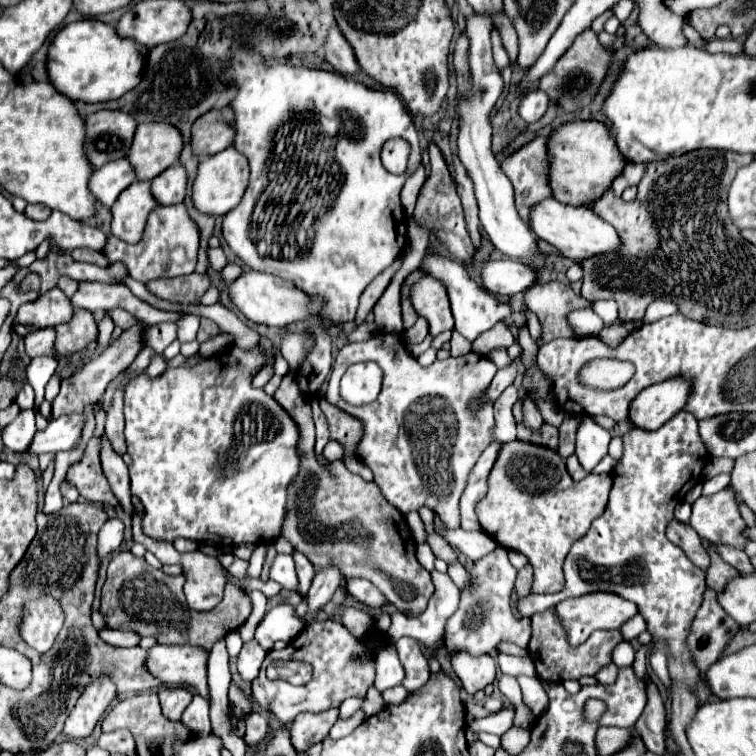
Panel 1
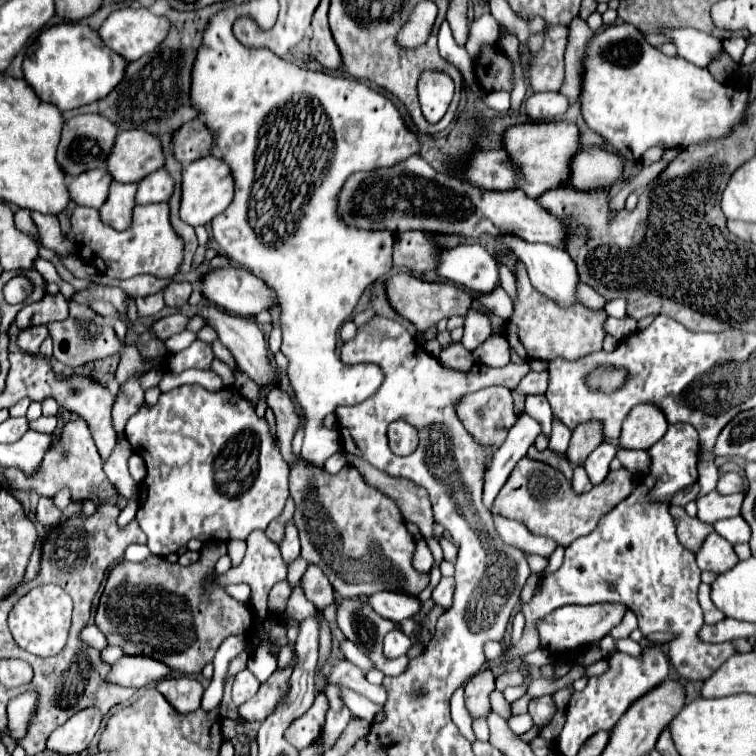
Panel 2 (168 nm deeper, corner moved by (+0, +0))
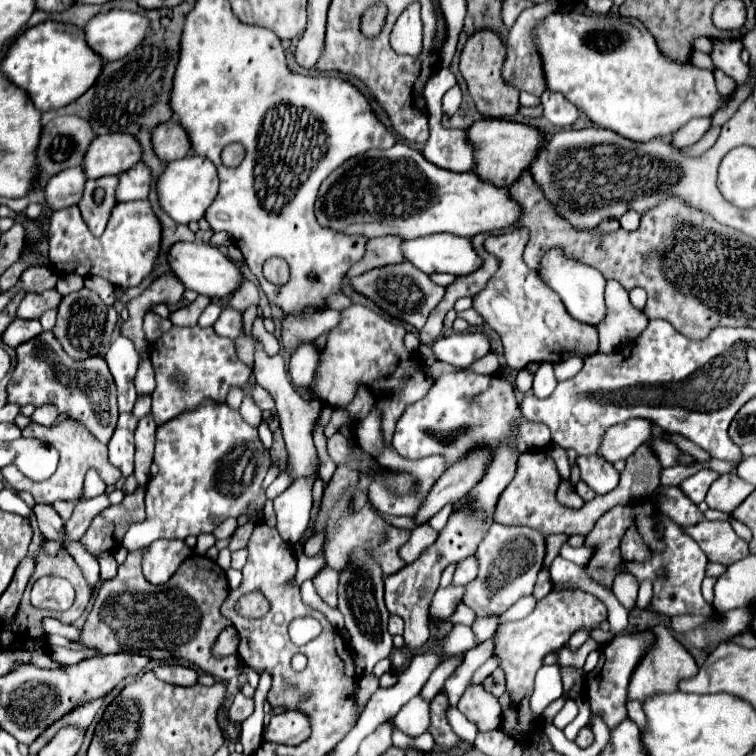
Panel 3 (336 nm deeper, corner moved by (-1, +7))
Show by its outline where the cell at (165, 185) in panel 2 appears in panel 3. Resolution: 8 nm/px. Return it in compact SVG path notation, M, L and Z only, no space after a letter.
M135 164L131 170L123 172L119 176L117 186L117 200L129 202L129 200L143 200L151 192L151 168L145 164Z

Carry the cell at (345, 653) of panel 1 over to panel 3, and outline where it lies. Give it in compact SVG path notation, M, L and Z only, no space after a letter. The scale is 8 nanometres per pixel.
M241 692L235 696L231 708L229 708L229 720L233 722L243 722L245 718L249 718L255 710L255 704L253 704L253 698L245 698Z

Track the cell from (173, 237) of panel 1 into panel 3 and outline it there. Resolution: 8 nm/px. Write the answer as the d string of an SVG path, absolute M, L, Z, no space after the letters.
M149 200L121 202L113 208L113 216L105 232L97 238L89 232L81 210L77 204L57 210L51 216L49 226L49 260L57 274L81 274L81 276L101 276L113 286L131 288L137 286L145 276L153 272L161 252L163 226L155 216Z

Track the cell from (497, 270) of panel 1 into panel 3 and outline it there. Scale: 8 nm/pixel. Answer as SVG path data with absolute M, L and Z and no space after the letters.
M449 234L405 240L403 256L425 274L449 272L455 276L467 276L471 272L477 272L483 264L471 240Z

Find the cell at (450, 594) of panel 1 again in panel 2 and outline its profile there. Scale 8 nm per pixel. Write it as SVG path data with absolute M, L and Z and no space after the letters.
M442 577L442 579L440 579L440 583L438 583L438 587L436 587L436 589L434 589L434 593L432 593L432 599L434 599L438 605L442 605L444 609L446 609L446 607L450 607L450 605L452 605L454 587L456 587L454 577Z

